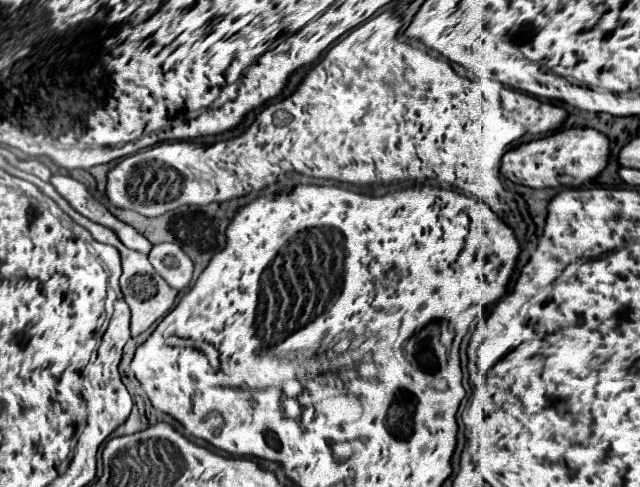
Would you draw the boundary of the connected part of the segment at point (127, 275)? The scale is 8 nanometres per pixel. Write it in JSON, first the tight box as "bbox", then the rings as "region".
{"bbox":[36,180,176,336],"region":[[[40,180],[38,184],[36,184],[46,196],[50,196],[74,222],[78,222],[80,226],[84,226],[98,242],[102,242],[102,244],[112,244],[114,248],[118,248],[118,252],[120,252],[120,260],[122,260],[122,276],[120,276],[120,288],[122,288],[122,294],[124,294],[124,298],[126,298],[126,302],[128,302],[128,306],[130,306],[130,310],[132,310],[132,324],[130,324],[130,328],[132,328],[132,336],[138,336],[138,334],[142,334],[144,330],[148,330],[156,320],[160,320],[164,314],[168,314],[168,310],[172,308],[172,304],[174,304],[174,300],[176,300],[176,290],[174,288],[170,288],[166,282],[164,282],[164,278],[160,278],[158,274],[156,274],[156,270],[152,268],[152,264],[148,262],[148,256],[146,254],[140,254],[140,252],[134,252],[134,250],[130,250],[130,248],[126,248],[122,242],[120,242],[120,238],[112,232],[112,230],[108,230],[108,228],[104,228],[104,226],[100,226],[100,224],[96,224],[96,222],[90,222],[88,218],[84,218],[82,214],[78,214],[76,210],[68,210],[68,206],[66,206],[66,200],[54,190],[54,186],[50,184],[50,182],[44,182],[44,180]]]}

